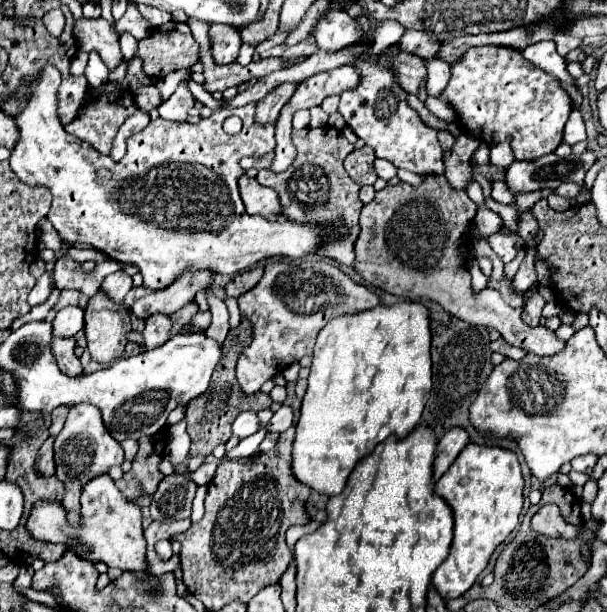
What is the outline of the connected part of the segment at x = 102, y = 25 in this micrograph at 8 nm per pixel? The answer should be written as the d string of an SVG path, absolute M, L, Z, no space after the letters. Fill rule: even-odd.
M76 19L74 39L80 51L98 51L108 69L114 69L122 61L116 29L104 19Z

